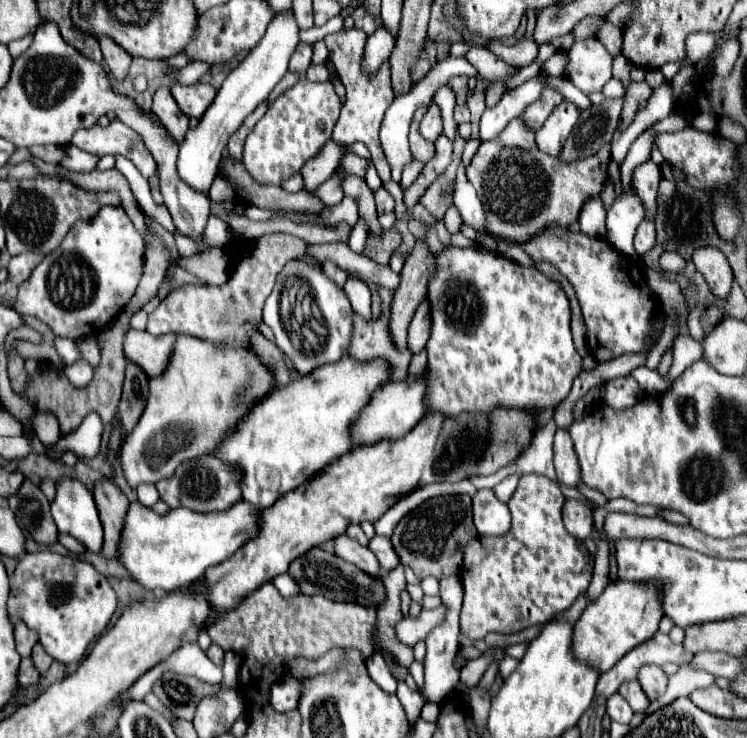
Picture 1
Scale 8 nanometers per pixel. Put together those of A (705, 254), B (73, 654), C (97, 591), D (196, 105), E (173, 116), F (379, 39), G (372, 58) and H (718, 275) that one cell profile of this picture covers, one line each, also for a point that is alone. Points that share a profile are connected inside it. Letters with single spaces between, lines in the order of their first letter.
A H
B C
D
E
F G

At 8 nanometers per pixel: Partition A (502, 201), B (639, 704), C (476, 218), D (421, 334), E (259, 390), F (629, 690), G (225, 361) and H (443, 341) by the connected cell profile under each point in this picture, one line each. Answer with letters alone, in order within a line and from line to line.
A
B F
C
D
E G
H

